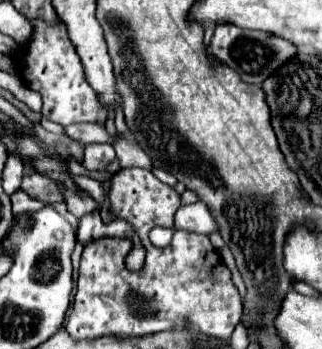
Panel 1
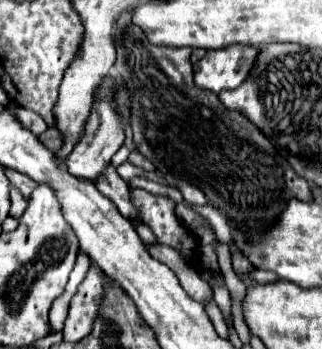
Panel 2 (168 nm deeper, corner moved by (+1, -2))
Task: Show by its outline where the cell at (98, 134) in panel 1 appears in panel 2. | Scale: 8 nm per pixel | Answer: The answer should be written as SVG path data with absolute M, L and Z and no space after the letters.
M48 128L44 134L40 134L42 144L46 144L46 148L50 148L52 152L58 152L64 144L64 134L58 128Z

